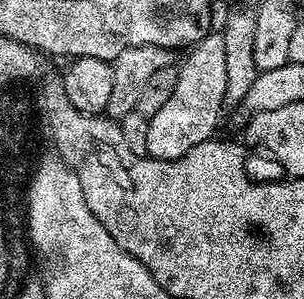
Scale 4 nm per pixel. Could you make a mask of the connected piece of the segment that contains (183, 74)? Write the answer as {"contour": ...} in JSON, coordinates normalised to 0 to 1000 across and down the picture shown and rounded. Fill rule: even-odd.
{"contour":[[[691,107],[664,140],[648,144],[618,171],[622,197],[592,211],[576,268],[576,308],[563,308],[549,348],[487,395],[484,415],[484,518],[523,535],[589,535],[641,495],[641,482],[668,482],[717,441],[714,405],[727,395],[727,368],[740,355],[740,231],[734,227],[734,120],[724,107]]]}

